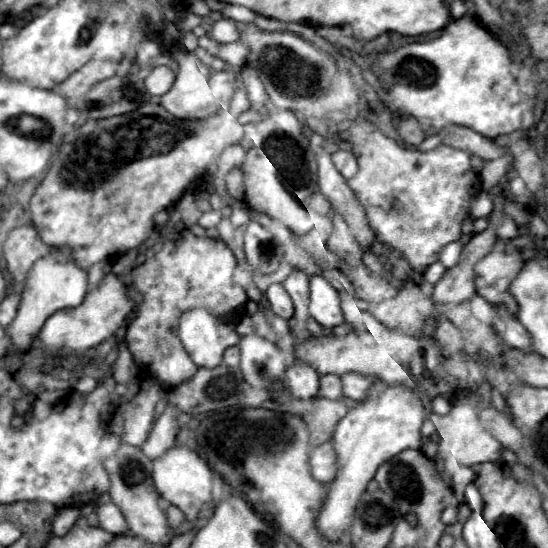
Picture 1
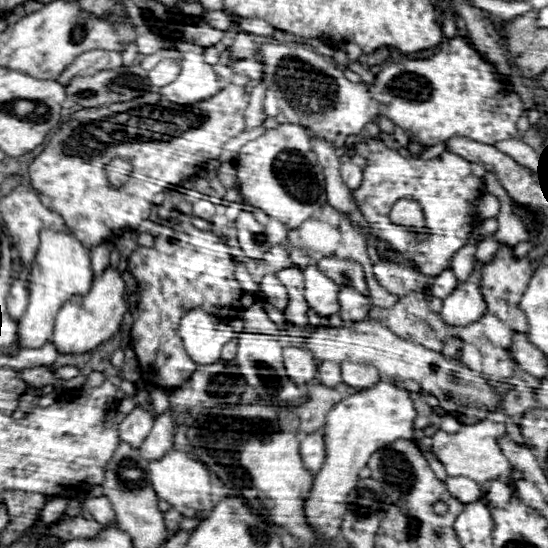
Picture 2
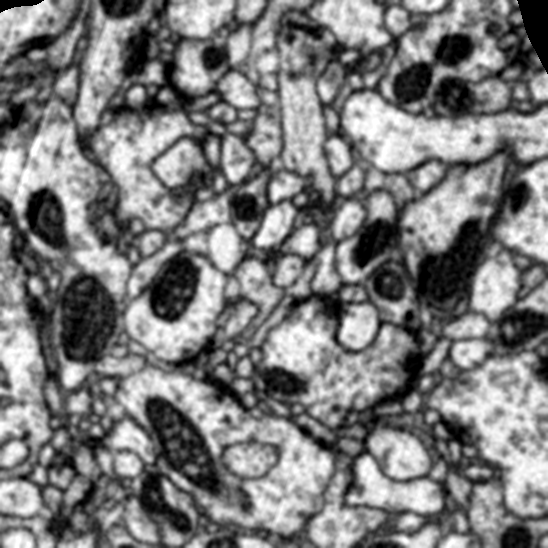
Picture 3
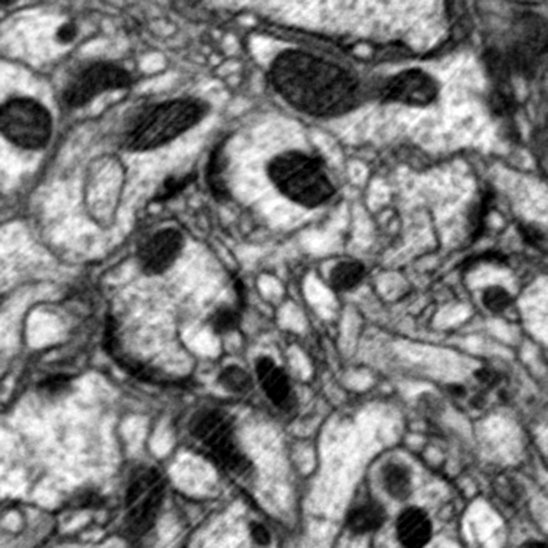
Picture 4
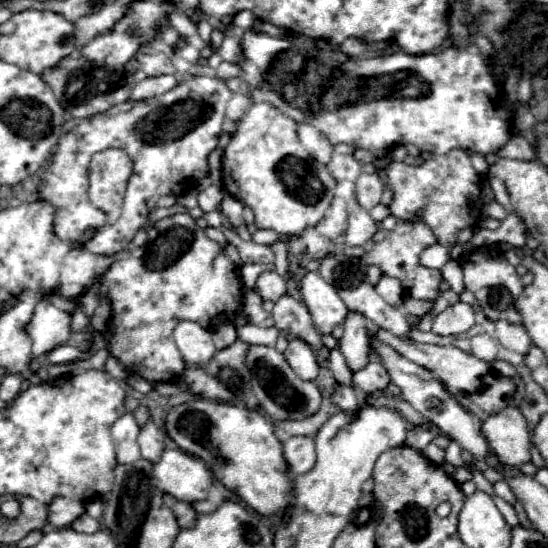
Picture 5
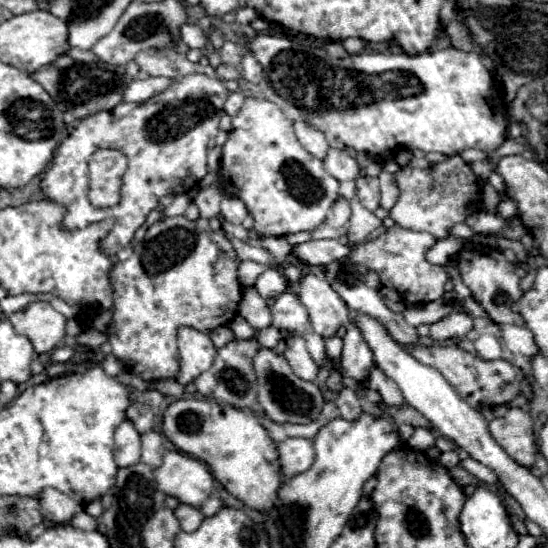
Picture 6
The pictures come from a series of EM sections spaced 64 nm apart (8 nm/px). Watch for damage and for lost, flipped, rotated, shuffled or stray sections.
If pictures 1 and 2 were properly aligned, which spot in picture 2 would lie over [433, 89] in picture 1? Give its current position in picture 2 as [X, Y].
[431, 102]

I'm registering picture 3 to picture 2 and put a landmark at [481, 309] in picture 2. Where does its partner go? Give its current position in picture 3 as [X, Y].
[226, 73]

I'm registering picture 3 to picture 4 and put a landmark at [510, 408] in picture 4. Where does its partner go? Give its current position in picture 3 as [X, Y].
[310, 2]

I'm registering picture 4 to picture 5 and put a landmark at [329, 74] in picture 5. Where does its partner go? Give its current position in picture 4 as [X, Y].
[340, 76]

